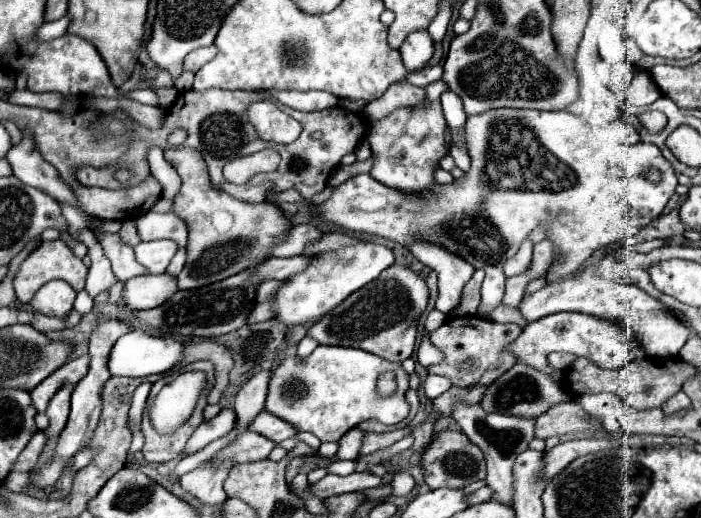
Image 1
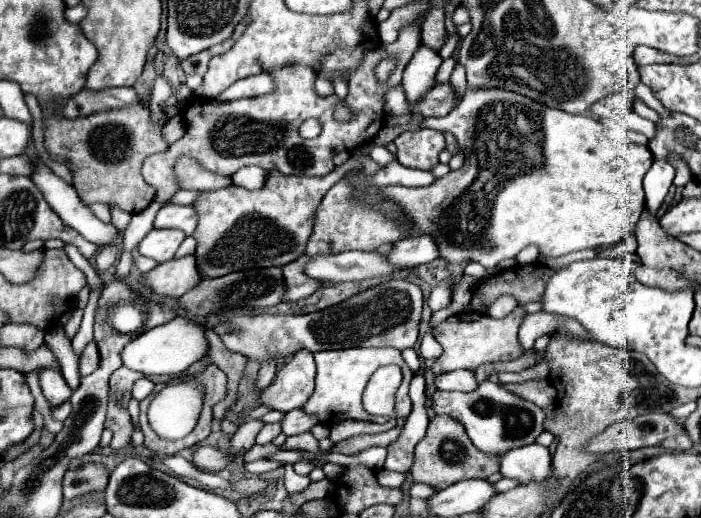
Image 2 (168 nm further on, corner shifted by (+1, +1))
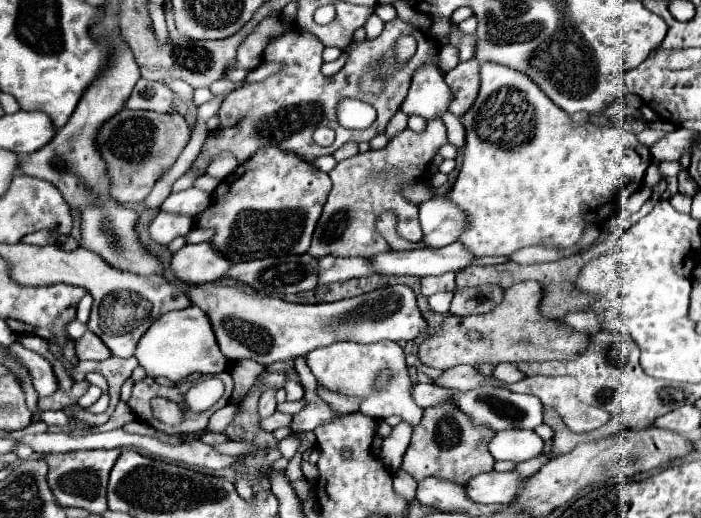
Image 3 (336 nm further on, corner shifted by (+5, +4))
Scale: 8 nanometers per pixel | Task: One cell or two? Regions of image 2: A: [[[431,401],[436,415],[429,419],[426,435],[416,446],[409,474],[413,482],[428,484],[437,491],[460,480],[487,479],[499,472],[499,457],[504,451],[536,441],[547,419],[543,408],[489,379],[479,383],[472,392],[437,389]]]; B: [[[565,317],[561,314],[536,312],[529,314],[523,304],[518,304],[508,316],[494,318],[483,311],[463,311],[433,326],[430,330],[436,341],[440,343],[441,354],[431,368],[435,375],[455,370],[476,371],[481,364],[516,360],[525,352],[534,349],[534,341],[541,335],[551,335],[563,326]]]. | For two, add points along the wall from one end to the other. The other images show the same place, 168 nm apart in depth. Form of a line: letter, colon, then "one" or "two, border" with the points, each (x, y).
A: two, border (436, 415), (446, 414), (457, 419), (475, 445), (482, 451), (498, 457)
B: two, border (527, 313), (521, 321), (517, 334), (519, 343), (525, 351)

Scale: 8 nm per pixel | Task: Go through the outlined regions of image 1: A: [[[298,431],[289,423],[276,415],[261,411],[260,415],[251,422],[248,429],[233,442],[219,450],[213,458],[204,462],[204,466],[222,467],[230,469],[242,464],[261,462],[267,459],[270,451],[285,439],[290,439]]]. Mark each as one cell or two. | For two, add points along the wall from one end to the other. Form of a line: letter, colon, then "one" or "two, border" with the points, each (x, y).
A: two, border (247, 429), (262, 436), (276, 443)

